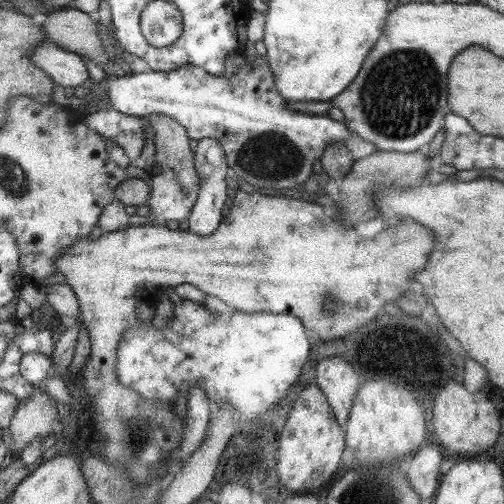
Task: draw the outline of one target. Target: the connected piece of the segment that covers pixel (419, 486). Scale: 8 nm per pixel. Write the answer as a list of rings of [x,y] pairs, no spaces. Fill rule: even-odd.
[[[439,445],[429,446],[423,450],[417,450],[415,458],[411,460],[409,468],[405,471],[407,480],[411,482],[411,486],[415,492],[419,494],[424,501],[435,492],[437,486],[437,468],[441,462],[441,454],[439,454]]]

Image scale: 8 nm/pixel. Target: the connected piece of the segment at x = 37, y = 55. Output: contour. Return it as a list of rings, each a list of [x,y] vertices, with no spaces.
[[[51,41],[37,46],[31,58],[35,67],[42,69],[55,84],[64,87],[65,91],[88,80],[83,58],[51,44]]]

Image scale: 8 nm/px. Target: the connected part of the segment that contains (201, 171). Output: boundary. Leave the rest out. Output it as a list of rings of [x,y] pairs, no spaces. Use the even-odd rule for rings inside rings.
[[[213,139],[198,140],[195,150],[193,150],[194,167],[198,171],[199,188],[198,198],[191,207],[190,214],[187,216],[188,232],[195,233],[196,236],[205,237],[209,234],[215,233],[217,225],[221,222],[221,209],[223,203],[226,201],[227,194],[225,190],[227,183],[225,182],[227,176],[226,156],[223,153],[222,144]]]

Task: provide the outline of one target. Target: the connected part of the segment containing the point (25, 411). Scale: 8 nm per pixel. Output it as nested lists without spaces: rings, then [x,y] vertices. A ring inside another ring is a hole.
[[[35,386],[35,392],[29,398],[16,402],[16,407],[9,421],[9,434],[13,445],[11,456],[19,455],[19,451],[35,437],[45,437],[53,433],[53,422],[57,422],[57,402],[41,392],[41,386]]]

